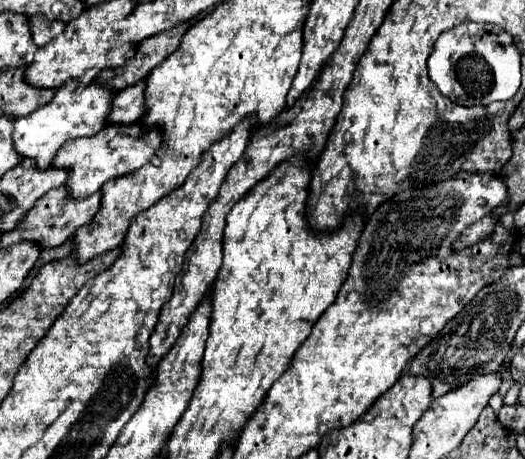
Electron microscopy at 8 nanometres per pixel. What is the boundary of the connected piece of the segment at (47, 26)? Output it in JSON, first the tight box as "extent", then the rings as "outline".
{"extent":[31,17,65,47],"outline":[[[31,17],[31,35],[35,39],[35,45],[43,47],[47,45],[53,37],[57,37],[59,33],[63,33],[65,23],[61,21],[47,21],[47,17]]]}

